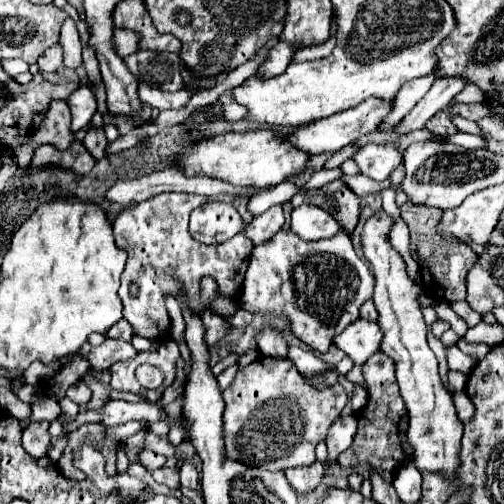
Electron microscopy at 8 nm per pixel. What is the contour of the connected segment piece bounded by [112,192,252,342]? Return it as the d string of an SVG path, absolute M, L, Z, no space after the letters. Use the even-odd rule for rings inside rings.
M166 192L158 194L150 200L140 202L134 210L124 210L112 224L114 228L114 240L120 248L128 252L128 262L122 272L122 286L120 286L120 298L123 303L122 316L128 320L134 328L134 334L154 338L154 340L166 340L168 338L168 328L170 328L170 316L164 306L162 296L164 294L178 294L178 284L184 286L188 304L196 312L202 312L206 306L200 302L200 278L202 276L212 276L218 282L218 290L226 294L228 298L238 298L242 292L242 280L248 268L248 258L252 252L252 242L244 236L244 232L238 232L234 238L206 246L196 242L188 234L188 218L190 212L206 202L220 200L232 204L238 214L242 216L244 224L252 222L250 212L246 210L246 200L234 198L234 196L218 196L218 198L208 198L200 194L186 194L186 192ZM136 282L140 284L140 294L138 298L128 296L128 284Z

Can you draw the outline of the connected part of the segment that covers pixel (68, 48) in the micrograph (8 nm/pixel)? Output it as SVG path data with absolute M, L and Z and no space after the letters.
M66 18L62 24L60 44L64 48L64 66L76 70L82 64L82 44L78 38L78 28L72 18Z

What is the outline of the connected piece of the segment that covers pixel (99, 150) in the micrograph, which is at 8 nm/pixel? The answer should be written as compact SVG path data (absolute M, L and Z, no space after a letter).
M90 128L86 132L86 138L84 138L84 146L86 150L96 158L104 158L106 156L106 148L108 148L108 140L106 140L106 134L102 128Z

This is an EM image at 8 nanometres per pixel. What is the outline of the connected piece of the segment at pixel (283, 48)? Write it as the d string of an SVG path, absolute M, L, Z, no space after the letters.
M278 42L274 48L268 50L266 60L260 64L260 68L258 68L256 72L262 74L262 78L264 78L264 76L266 76L266 78L272 78L272 76L284 72L286 66L290 64L290 58L292 58L294 50L296 50L296 48L290 48L290 44L280 44L280 42Z

